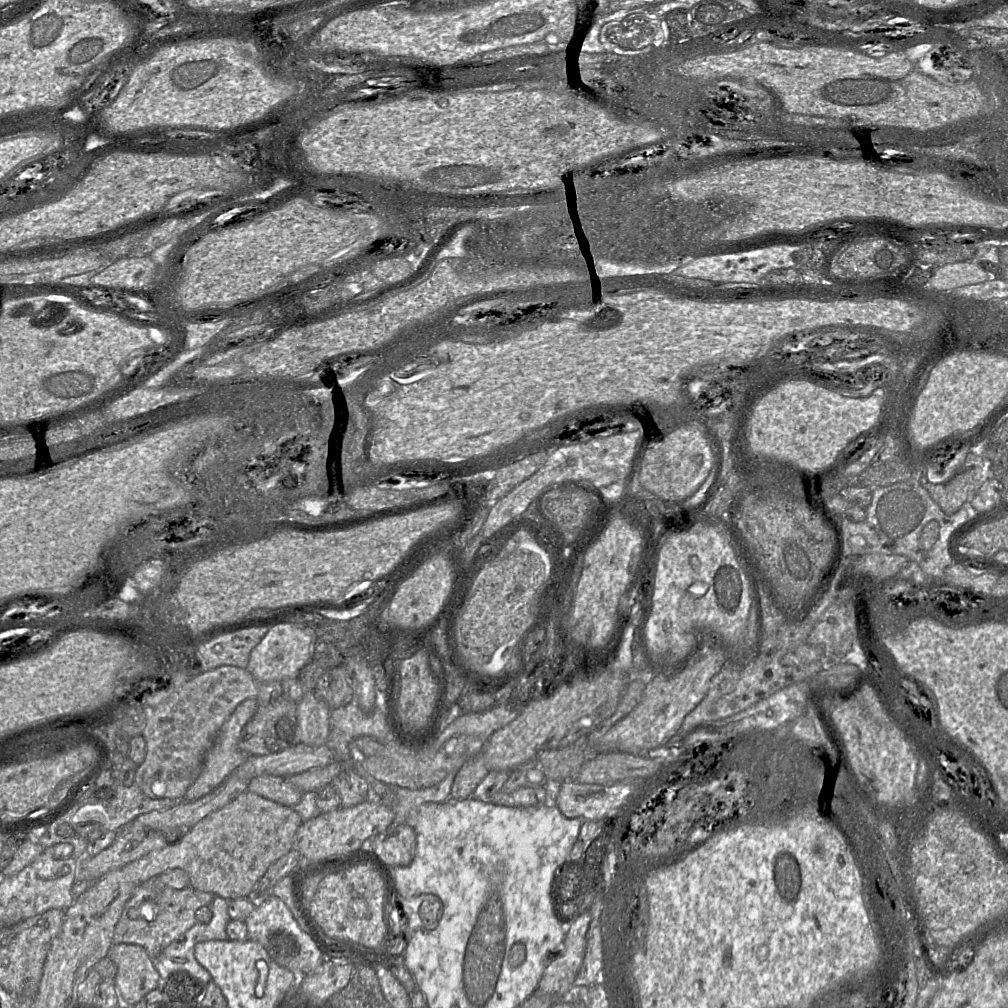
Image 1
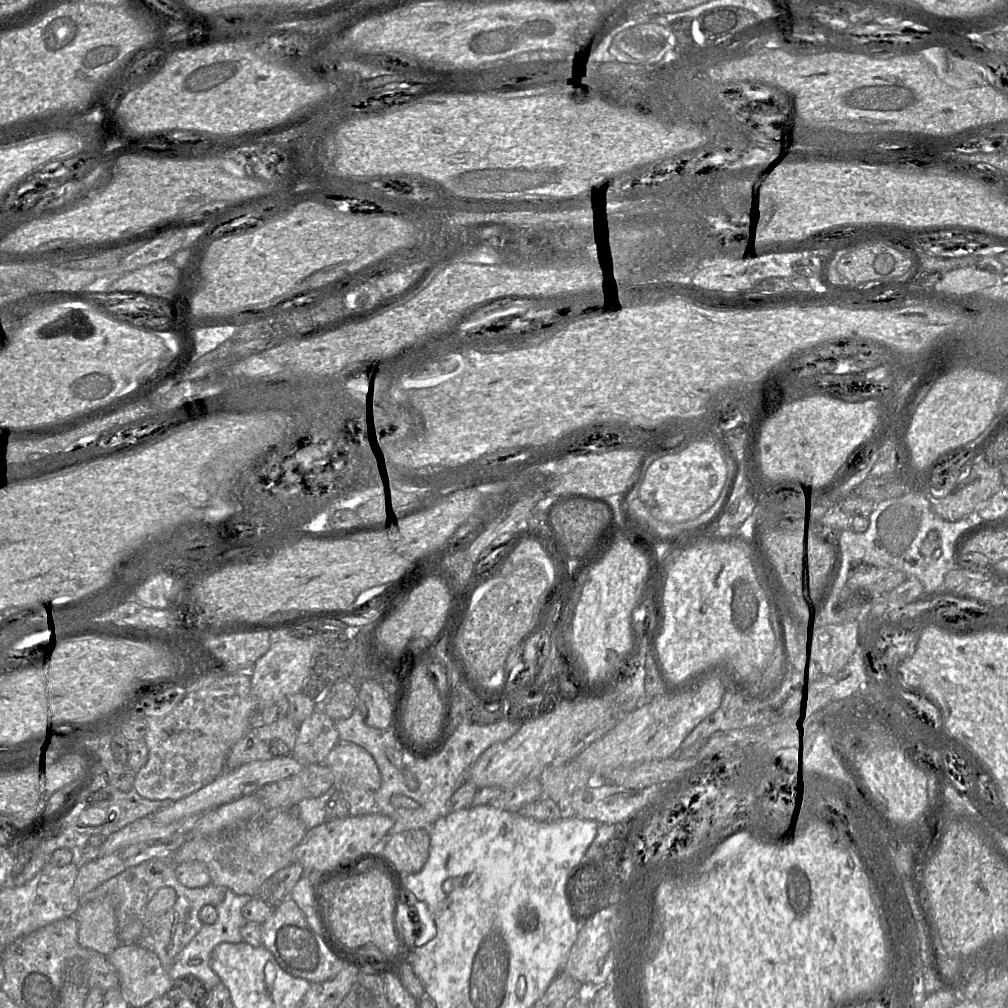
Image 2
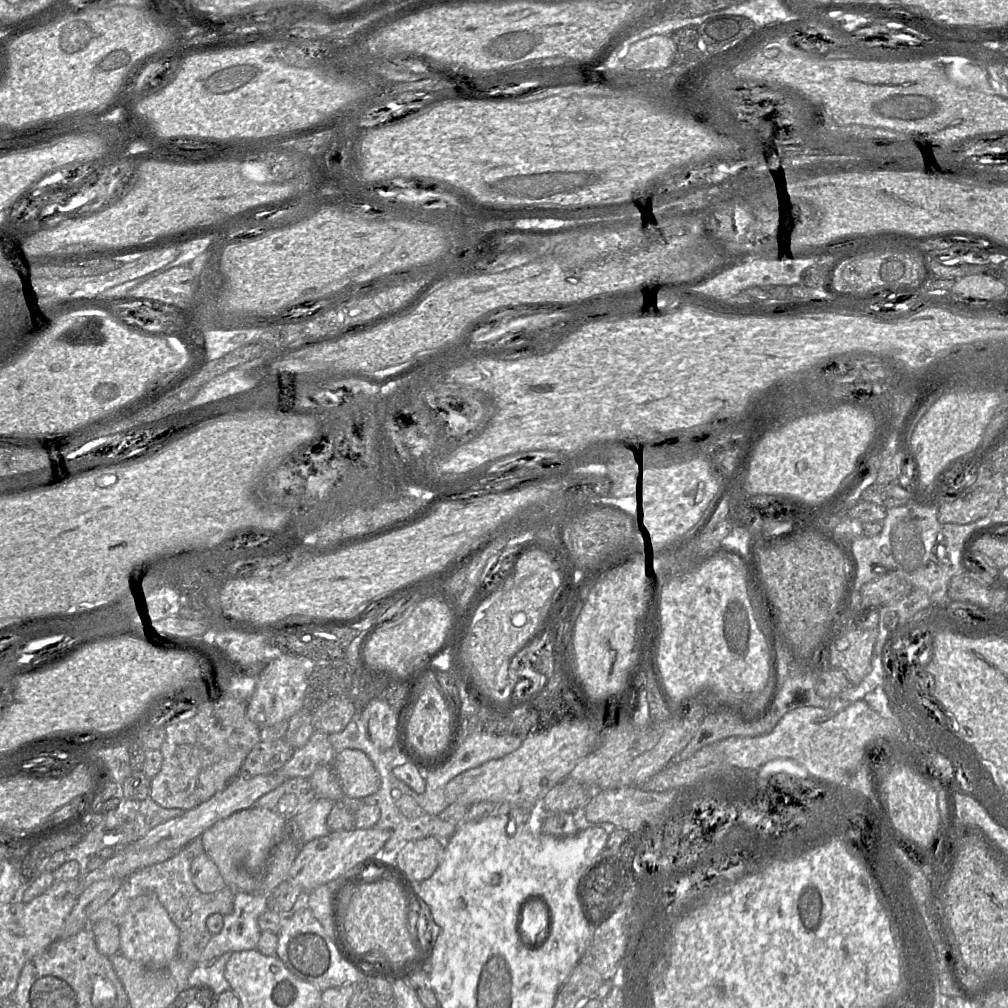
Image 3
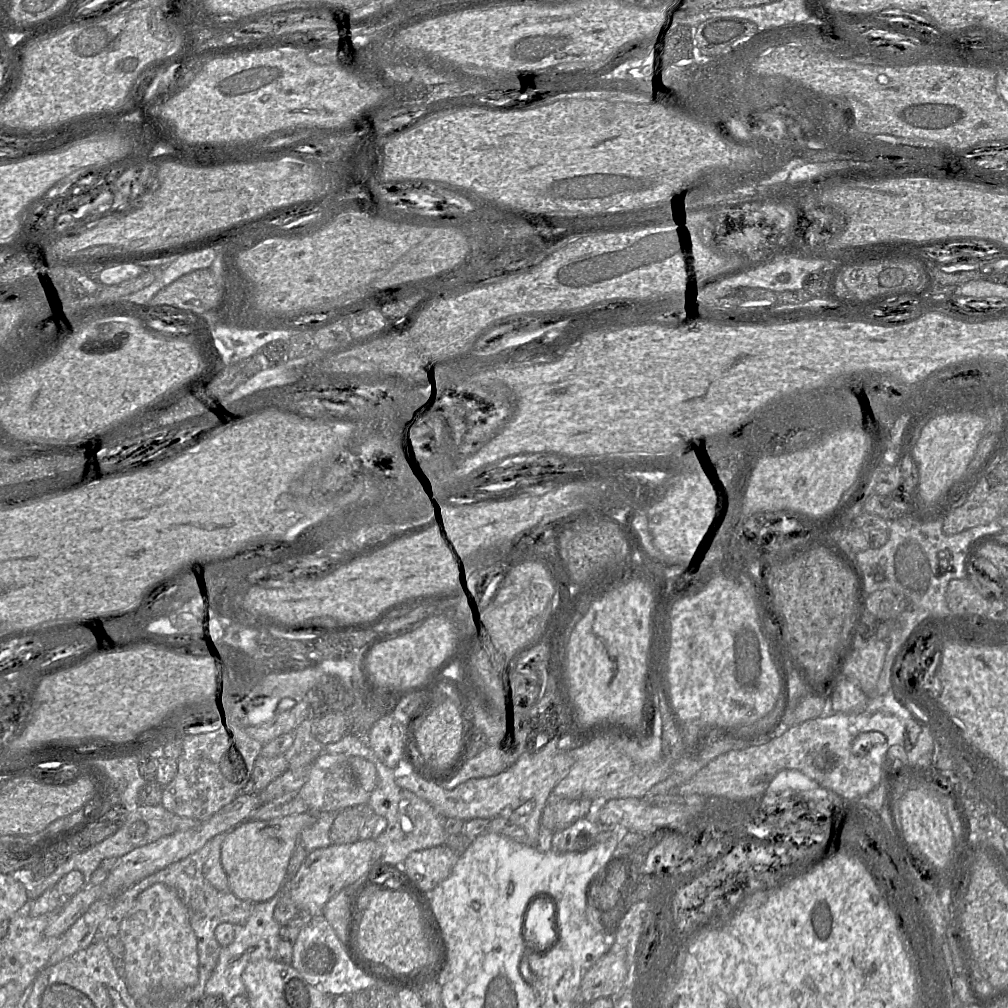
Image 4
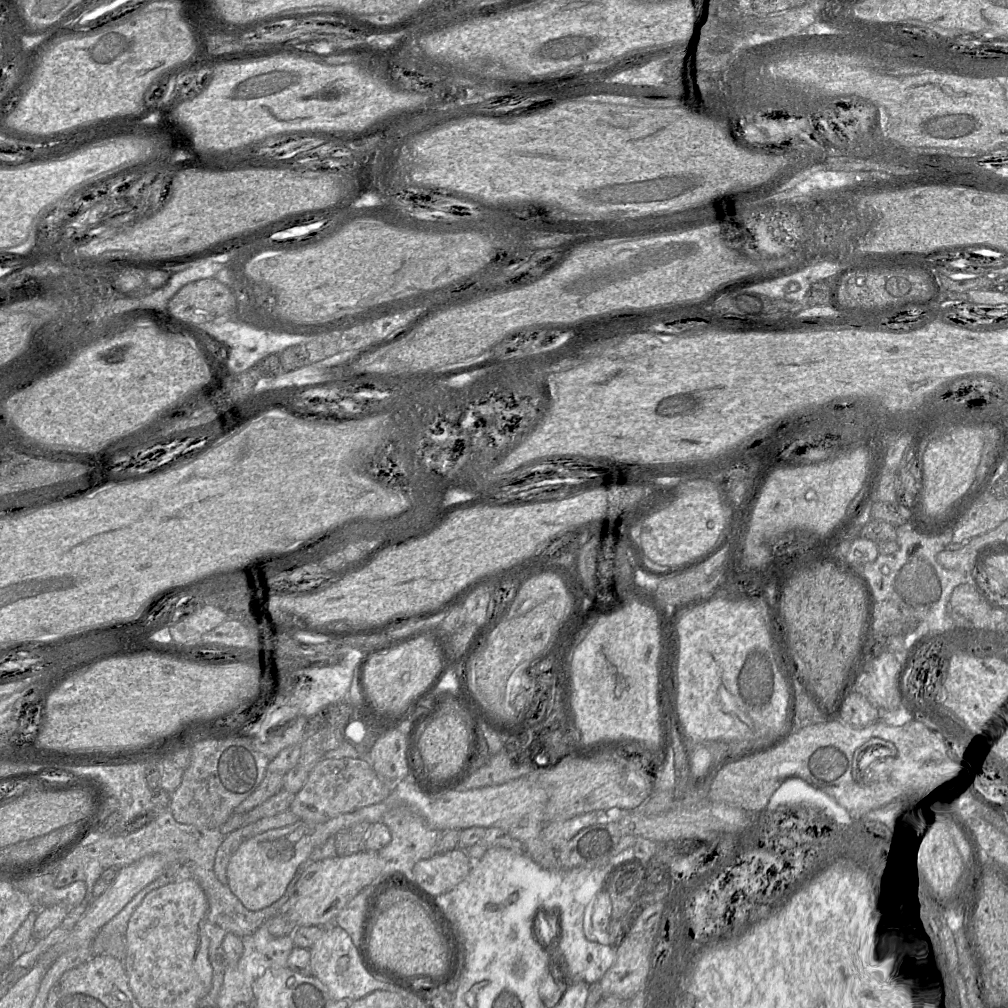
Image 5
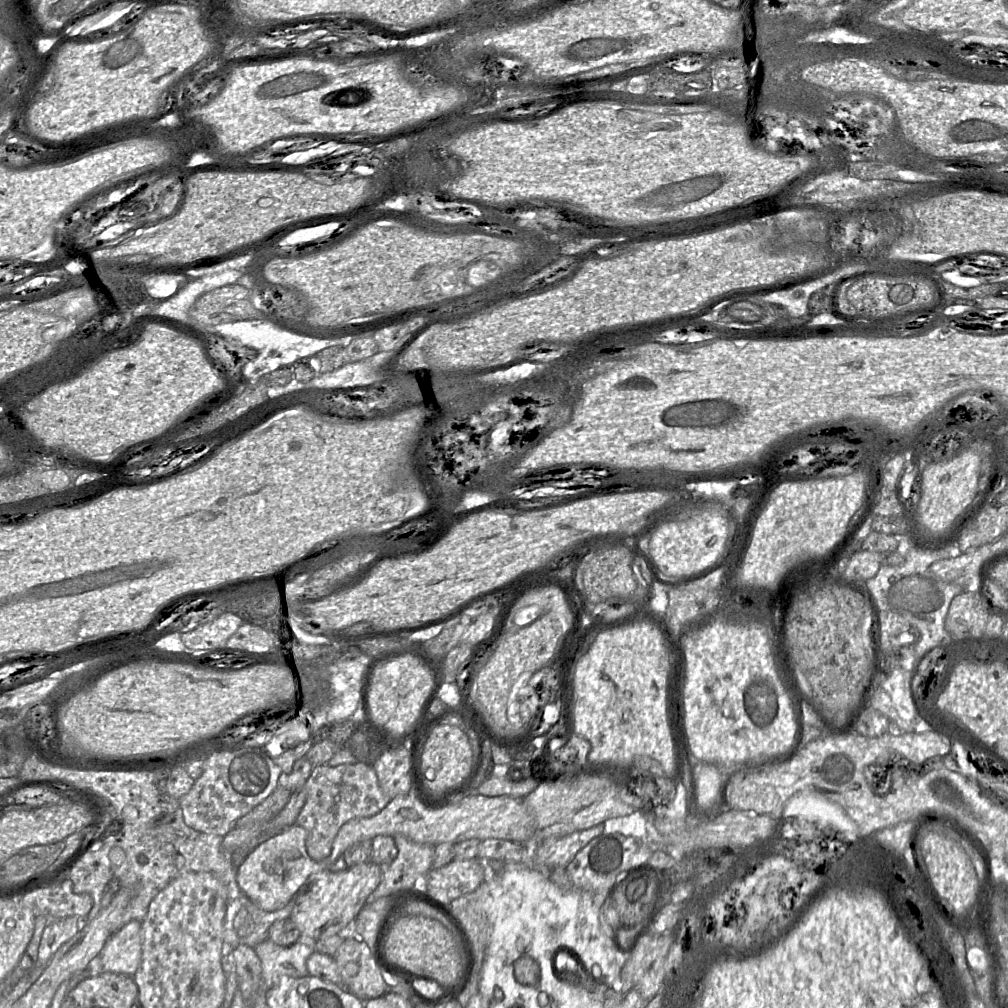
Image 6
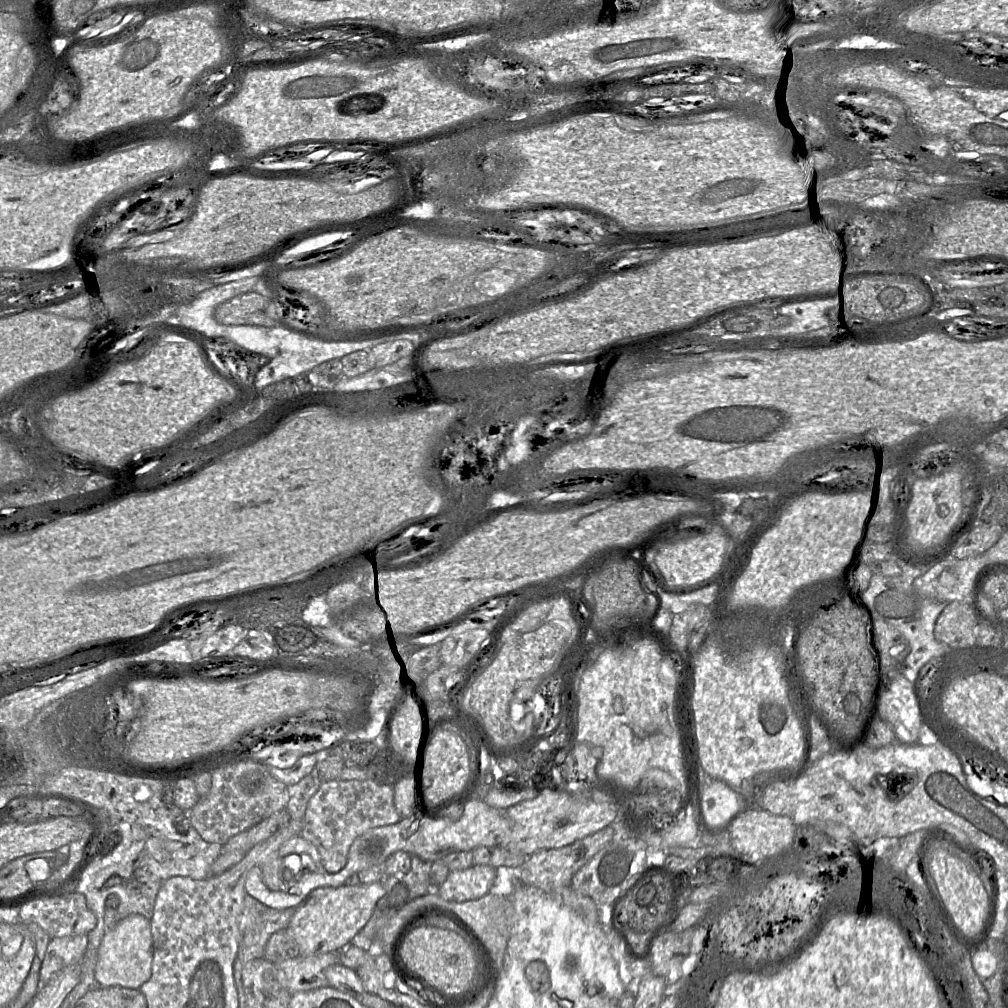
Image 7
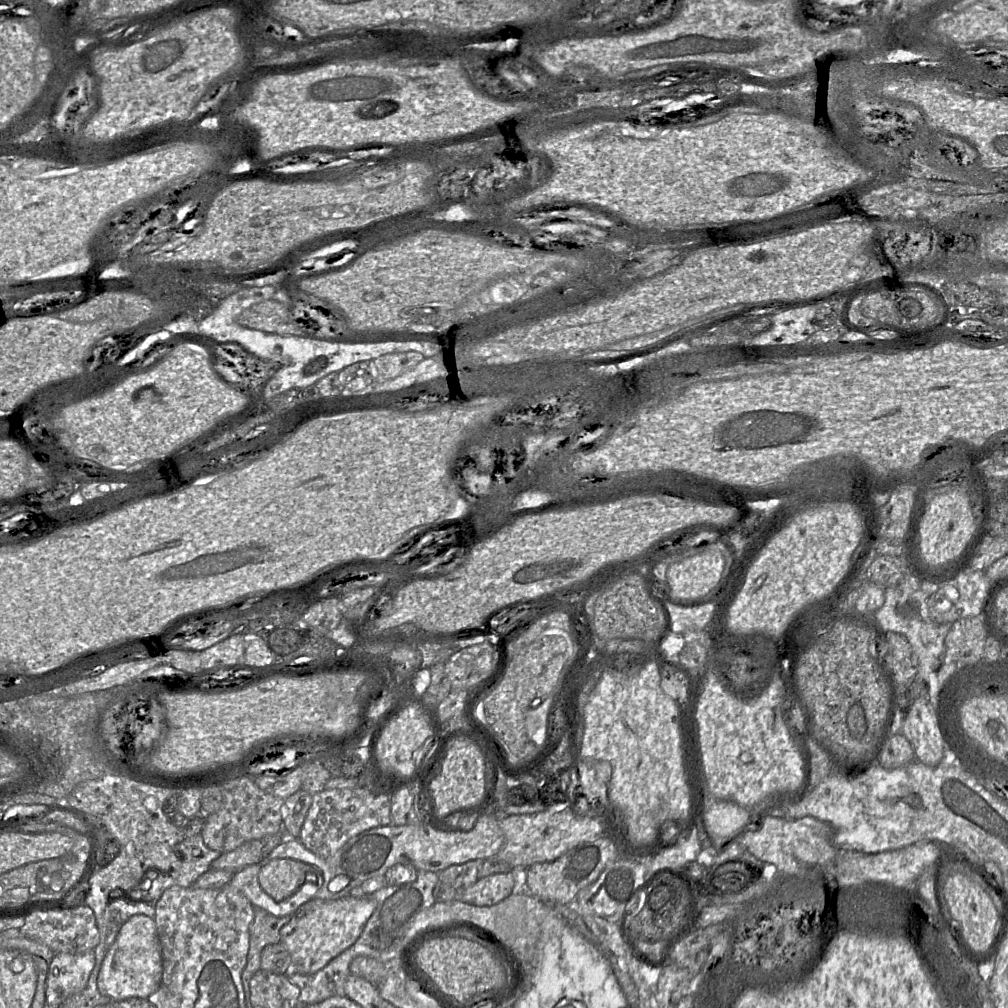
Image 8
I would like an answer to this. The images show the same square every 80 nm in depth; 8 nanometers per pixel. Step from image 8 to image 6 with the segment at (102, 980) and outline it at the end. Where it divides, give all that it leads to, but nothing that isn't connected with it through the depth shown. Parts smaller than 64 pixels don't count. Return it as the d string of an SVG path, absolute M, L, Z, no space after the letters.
M131 920L106 941L95 961L96 971L132 977L141 963L141 921Z

